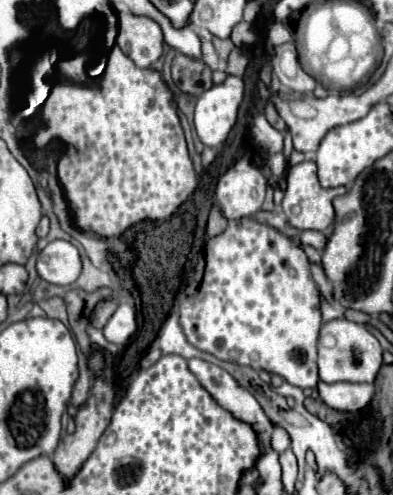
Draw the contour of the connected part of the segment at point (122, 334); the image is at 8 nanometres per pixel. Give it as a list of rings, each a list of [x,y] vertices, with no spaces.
[[[122,303],[102,331],[110,343],[124,345],[132,337],[132,333],[136,331],[136,327],[138,327],[136,325],[136,307]]]

